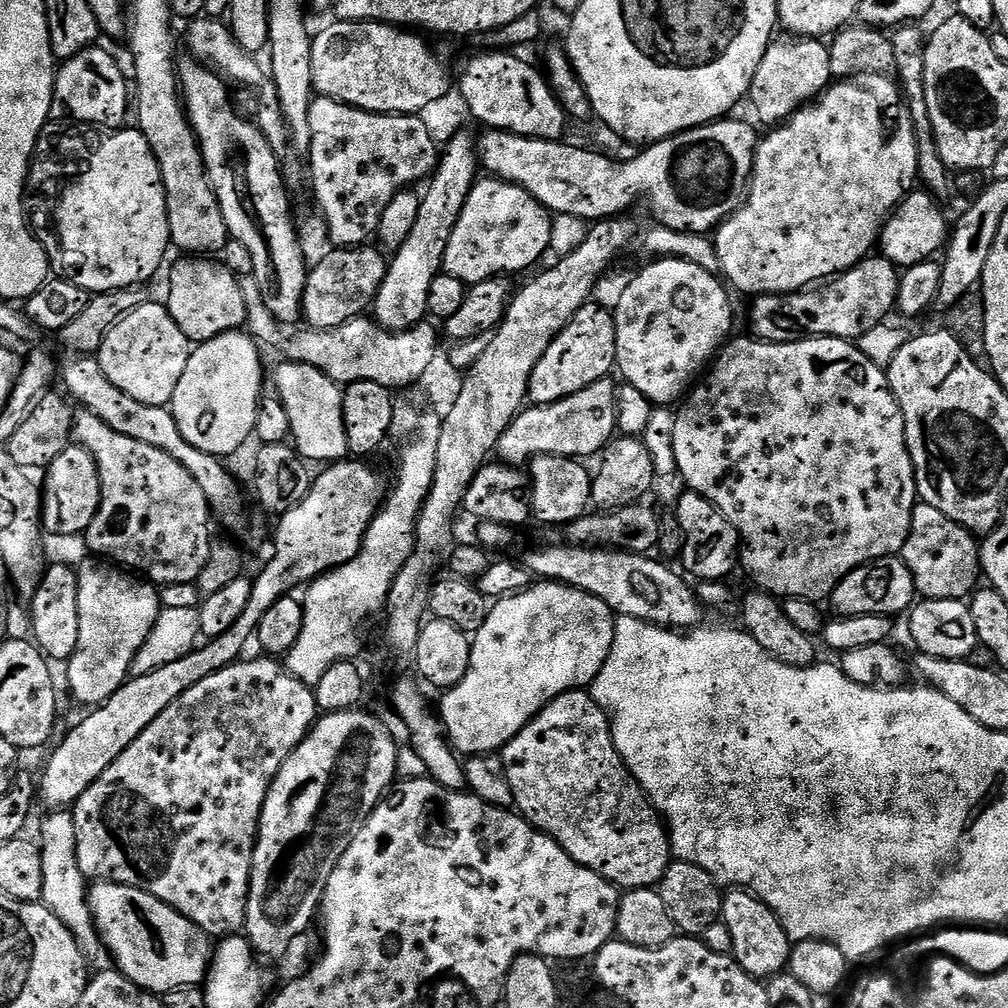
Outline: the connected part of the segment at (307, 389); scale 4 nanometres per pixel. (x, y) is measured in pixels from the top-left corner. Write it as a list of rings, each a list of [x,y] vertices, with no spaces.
[[[285,360],[278,364],[274,372],[274,390],[290,417],[291,437],[297,452],[311,463],[329,464],[345,459],[349,450],[345,416],[342,414],[344,397],[341,385],[312,365]]]

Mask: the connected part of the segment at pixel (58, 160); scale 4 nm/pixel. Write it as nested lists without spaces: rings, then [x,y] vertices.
[[[49,122],[44,125],[40,137],[36,143],[36,151],[32,154],[32,162],[26,185],[26,204],[30,212],[30,224],[34,229],[34,235],[40,245],[46,250],[51,271],[59,279],[74,282],[82,290],[89,294],[97,292],[117,292],[123,288],[135,288],[144,286],[144,283],[159,270],[164,264],[164,255],[170,252],[168,238],[168,211],[166,210],[166,194],[162,174],[158,170],[158,162],[146,142],[146,138],[135,127],[121,127],[119,130],[100,131],[92,126],[72,126],[76,128],[63,128],[60,124]]]

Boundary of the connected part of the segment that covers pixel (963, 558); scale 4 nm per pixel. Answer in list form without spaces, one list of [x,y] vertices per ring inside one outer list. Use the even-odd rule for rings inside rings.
[[[923,502],[912,512],[910,534],[904,543],[902,559],[914,578],[917,593],[925,600],[964,600],[971,597],[981,579],[980,544],[973,533],[946,518],[942,510]]]

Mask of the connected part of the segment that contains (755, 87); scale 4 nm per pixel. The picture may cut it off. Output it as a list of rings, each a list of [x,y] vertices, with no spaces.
[[[792,38],[789,44],[773,43],[766,50],[758,70],[754,74],[750,101],[756,107],[756,116],[767,126],[776,126],[800,111],[809,102],[815,101],[833,83],[834,77],[830,70],[829,45],[816,38]]]

